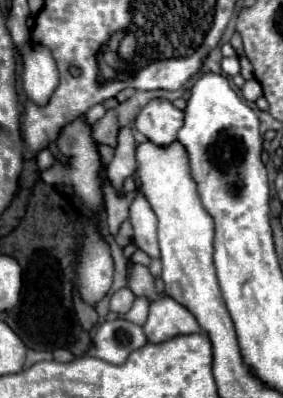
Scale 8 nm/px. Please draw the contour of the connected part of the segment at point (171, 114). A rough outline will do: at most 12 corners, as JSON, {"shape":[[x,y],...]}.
{"shape":[[151,100],[135,126],[157,146],[177,140],[183,112]]}

